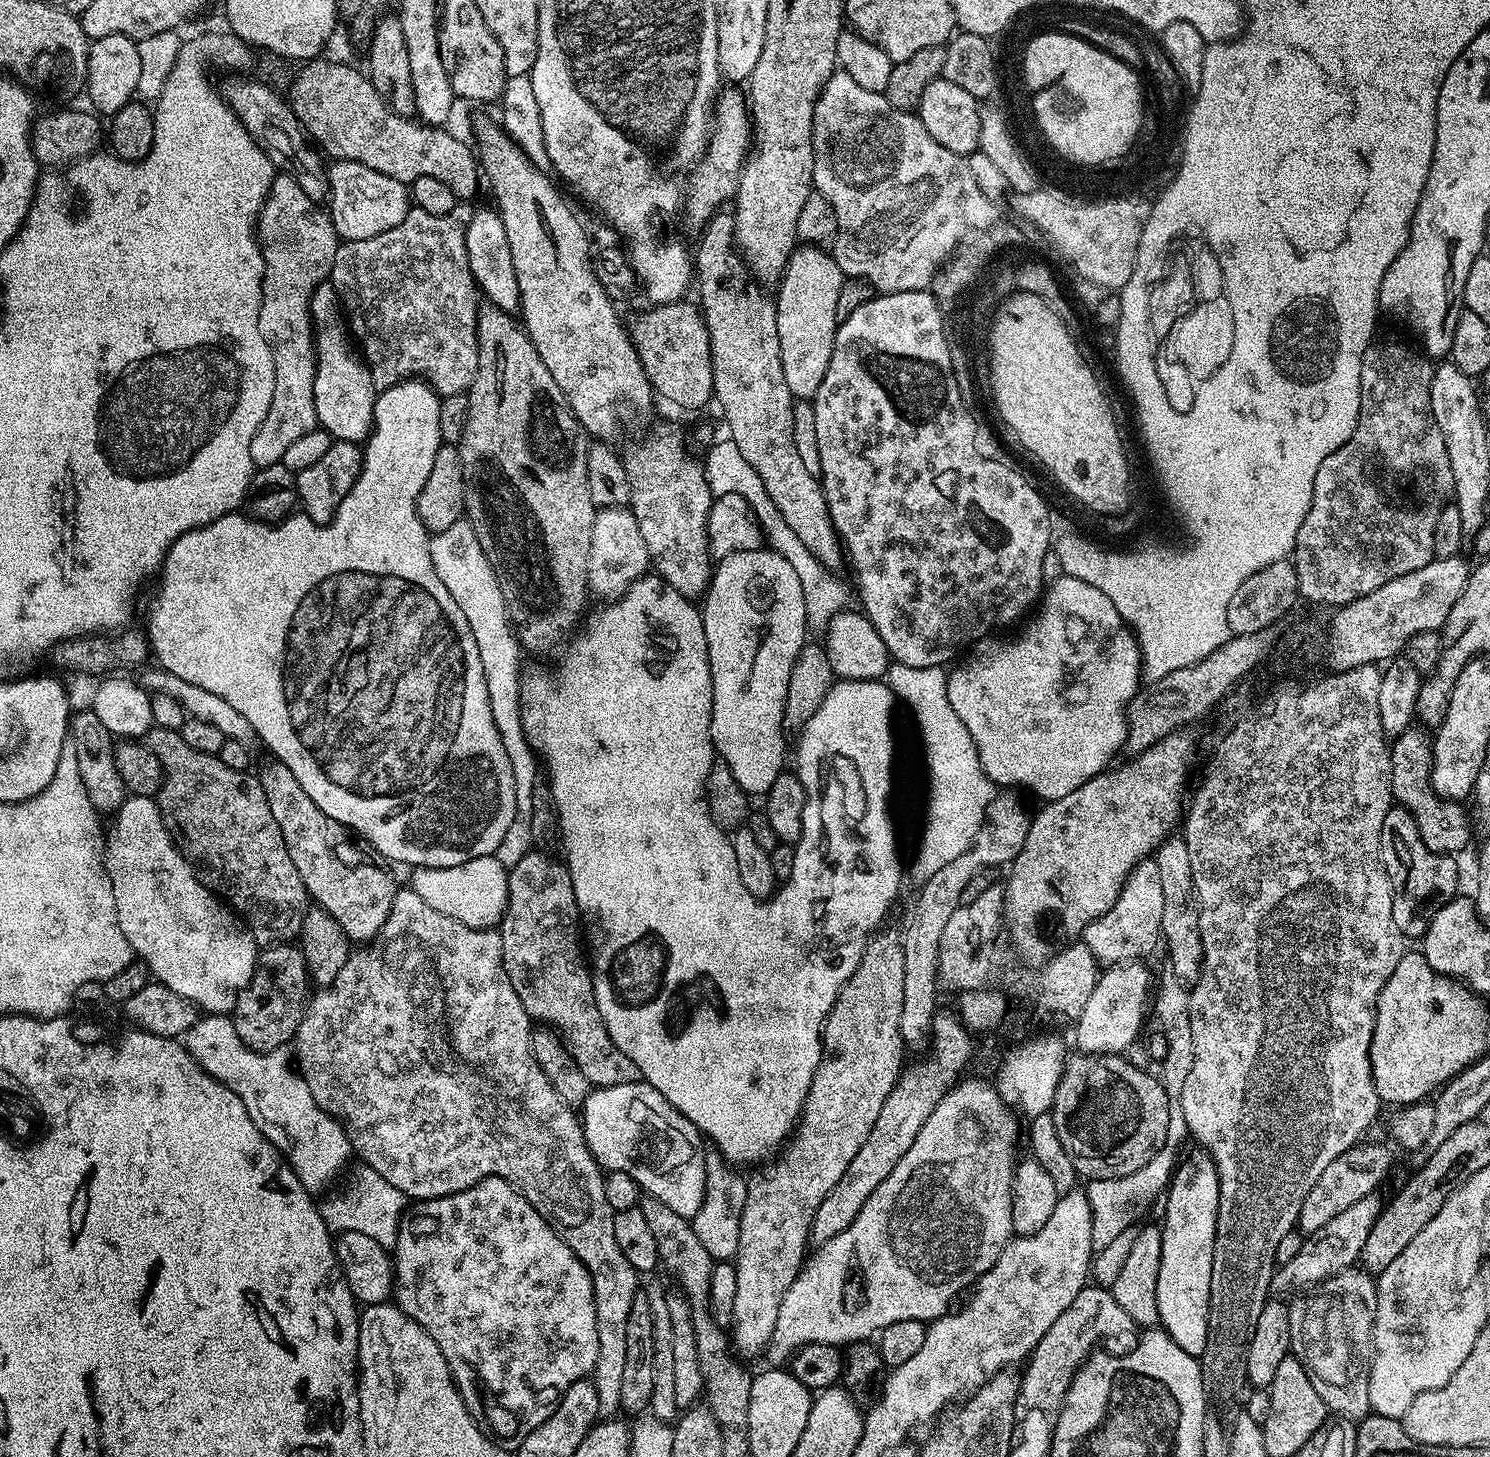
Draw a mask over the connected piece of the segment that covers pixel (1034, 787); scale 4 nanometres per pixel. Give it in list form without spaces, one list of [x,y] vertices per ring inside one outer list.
[[[1064,575],[1047,585],[1039,608],[1040,613],[1036,617],[1033,615],[1027,621],[1028,629],[1021,636],[1016,636],[1013,640],[985,638],[979,641],[974,648],[976,656],[970,657],[961,668],[951,669],[948,672],[948,698],[950,706],[954,708],[954,714],[958,714],[958,718],[970,732],[970,738],[980,759],[980,766],[993,785],[1016,786],[1012,784],[1021,784],[1022,787],[1029,788],[1034,795],[1041,796],[1041,801],[1047,802],[1066,798],[1066,794],[1070,794],[1070,790],[1078,790],[1078,786],[1082,786],[1099,772],[1105,771],[1115,761],[1112,759],[1115,758],[1116,751],[1125,747],[1128,739],[1127,707],[1141,691],[1142,665],[1140,643],[1136,641],[1136,635],[1125,624],[1124,619],[1118,614],[1118,610],[1114,610],[1114,602],[1110,602],[1110,598],[1106,598],[1106,594],[1102,594],[1102,590],[1098,590],[1098,586],[1090,586],[1086,582],[1082,582],[1082,578]]]

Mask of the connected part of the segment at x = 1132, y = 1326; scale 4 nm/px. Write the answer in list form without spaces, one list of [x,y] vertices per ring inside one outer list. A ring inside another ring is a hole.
[[[1097,1284],[1085,1285],[1054,1325],[1046,1330],[1026,1360],[1016,1399],[1017,1423],[1028,1420],[1028,1416],[1040,1416],[1040,1420],[1048,1420],[1048,1436],[1052,1439],[1057,1414],[1064,1404],[1073,1375],[1099,1345],[1097,1343],[1106,1340],[1116,1346],[1119,1353],[1132,1352],[1137,1346],[1139,1333],[1139,1326],[1116,1302],[1111,1289]]]

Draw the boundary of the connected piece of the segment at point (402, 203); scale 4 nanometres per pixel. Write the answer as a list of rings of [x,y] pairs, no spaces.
[[[338,160],[327,165],[328,197],[326,211],[341,241],[365,240],[374,234],[386,234],[406,218],[410,207],[410,192],[402,182],[362,166],[362,162]]]

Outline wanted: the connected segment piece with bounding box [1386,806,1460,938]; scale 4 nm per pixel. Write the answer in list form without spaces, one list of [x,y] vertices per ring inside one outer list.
[[[1393,806],[1386,818],[1388,828],[1392,828],[1392,836],[1401,836],[1402,839],[1408,840],[1408,844],[1412,844],[1408,852],[1404,852],[1404,848],[1396,848],[1396,856],[1400,856],[1400,860],[1408,860],[1408,864],[1404,864],[1404,868],[1400,868],[1400,876],[1396,876],[1396,880],[1404,884],[1404,892],[1400,892],[1400,896],[1392,896],[1394,923],[1398,925],[1398,930],[1405,938],[1420,938],[1423,937],[1436,911],[1443,904],[1449,904],[1457,895],[1456,883],[1460,880],[1460,872],[1456,869],[1457,857],[1430,851],[1422,842],[1418,826],[1405,808]]]

